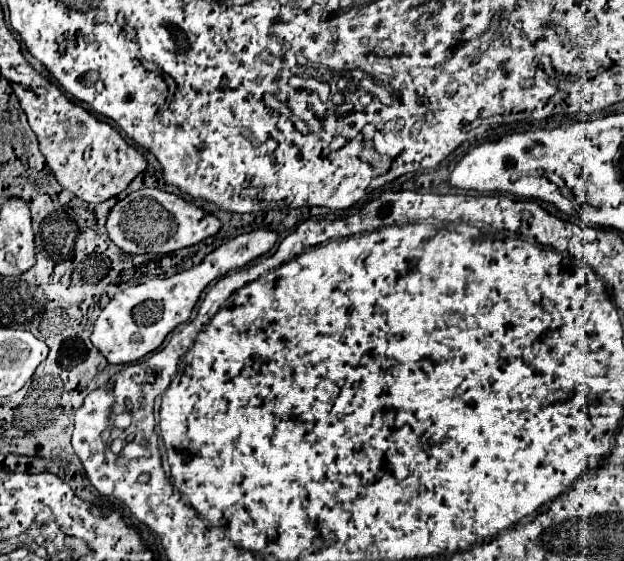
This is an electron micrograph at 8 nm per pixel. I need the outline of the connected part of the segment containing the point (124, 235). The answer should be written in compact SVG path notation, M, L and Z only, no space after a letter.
M143 188L131 192L127 198L119 200L107 218L109 238L129 254L169 254L181 248L199 244L207 236L219 232L221 220L215 214L205 212L195 202L187 202L177 194L163 192L159 188Z

